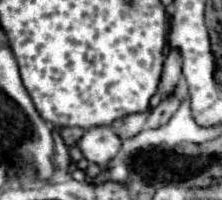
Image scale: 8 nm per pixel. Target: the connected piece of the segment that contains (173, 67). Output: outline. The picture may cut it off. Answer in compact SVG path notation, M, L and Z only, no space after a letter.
M170 49L166 63L164 63L164 73L162 73L162 85L158 89L158 93L152 99L152 105L156 105L164 95L172 93L178 85L178 81L182 79L182 55L178 49Z

